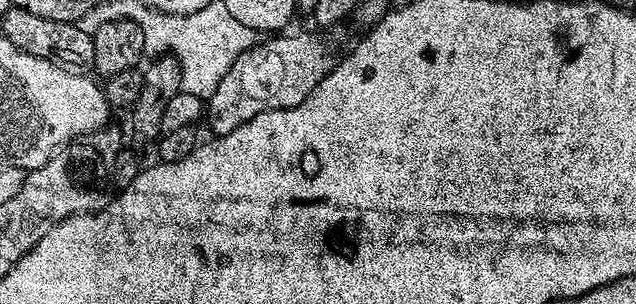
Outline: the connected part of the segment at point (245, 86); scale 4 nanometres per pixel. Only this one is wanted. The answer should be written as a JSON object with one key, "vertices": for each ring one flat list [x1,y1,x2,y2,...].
{"vertices":[[290,33,271,35,260,45,259,42,252,44,225,71,225,79,217,83,217,91,205,101,205,122,214,136,229,135,229,131,265,111,297,107,325,79,327,72,335,68,337,57,321,38,311,33]]}

